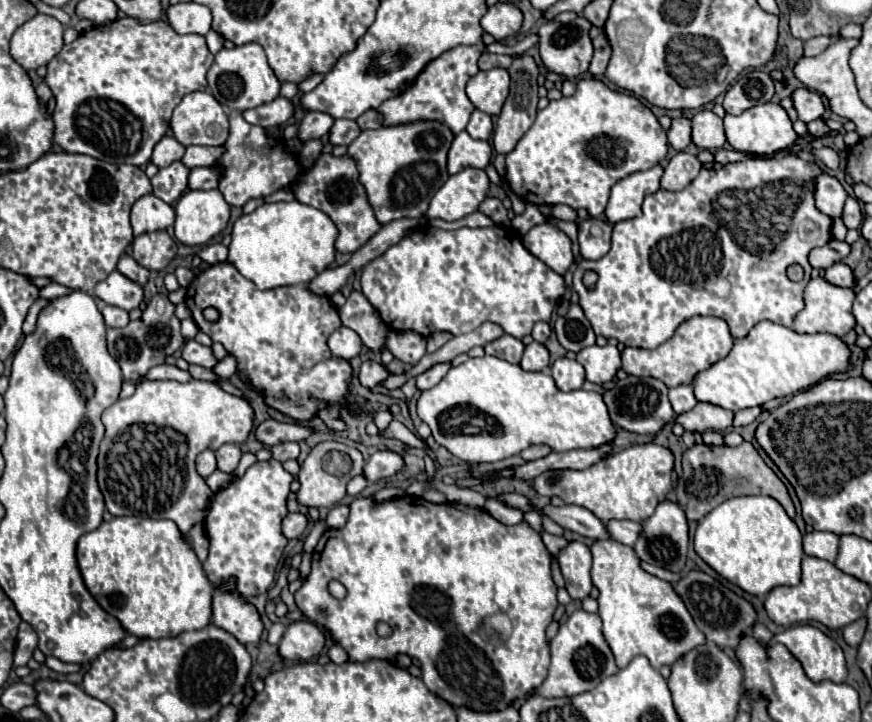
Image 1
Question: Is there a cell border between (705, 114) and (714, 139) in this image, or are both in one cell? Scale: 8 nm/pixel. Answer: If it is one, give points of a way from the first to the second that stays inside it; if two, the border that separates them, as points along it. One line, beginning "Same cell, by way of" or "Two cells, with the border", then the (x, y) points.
Same cell, by way of (708, 127)

